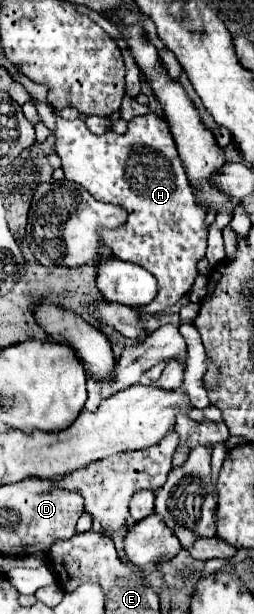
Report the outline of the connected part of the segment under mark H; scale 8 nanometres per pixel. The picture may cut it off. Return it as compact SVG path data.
M145 114L137 116L129 122L127 134L117 132L105 132L101 136L95 136L87 130L83 120L63 120L57 116L57 128L55 128L55 152L63 162L63 172L67 180L79 182L95 200L105 204L117 204L127 210L127 222L121 224L115 230L103 230L101 240L105 246L111 248L113 256L121 260L129 260L135 264L141 264L147 272L151 272L157 280L157 296L147 308L135 308L139 314L157 314L165 308L179 302L193 286L199 270L197 262L205 256L207 248L207 204L197 200L195 188L189 184L183 162L177 154L175 140L171 138L169 124L163 122L157 114Z

